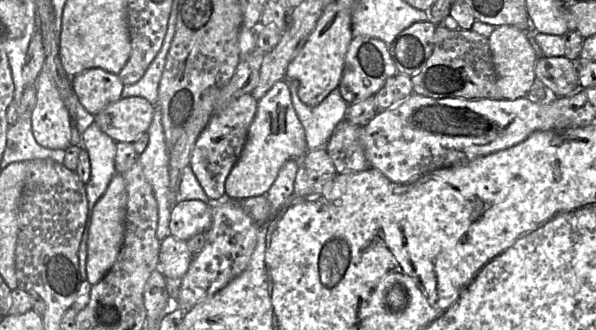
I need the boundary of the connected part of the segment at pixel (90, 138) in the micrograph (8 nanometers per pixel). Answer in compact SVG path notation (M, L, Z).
M94 121L82 134L72 123L71 145L82 145L89 155L91 177L85 184L88 200L86 224L79 248L79 268L81 279L87 280L88 236L92 223L94 206L106 191L111 179L117 173L115 157L117 142L105 134Z

